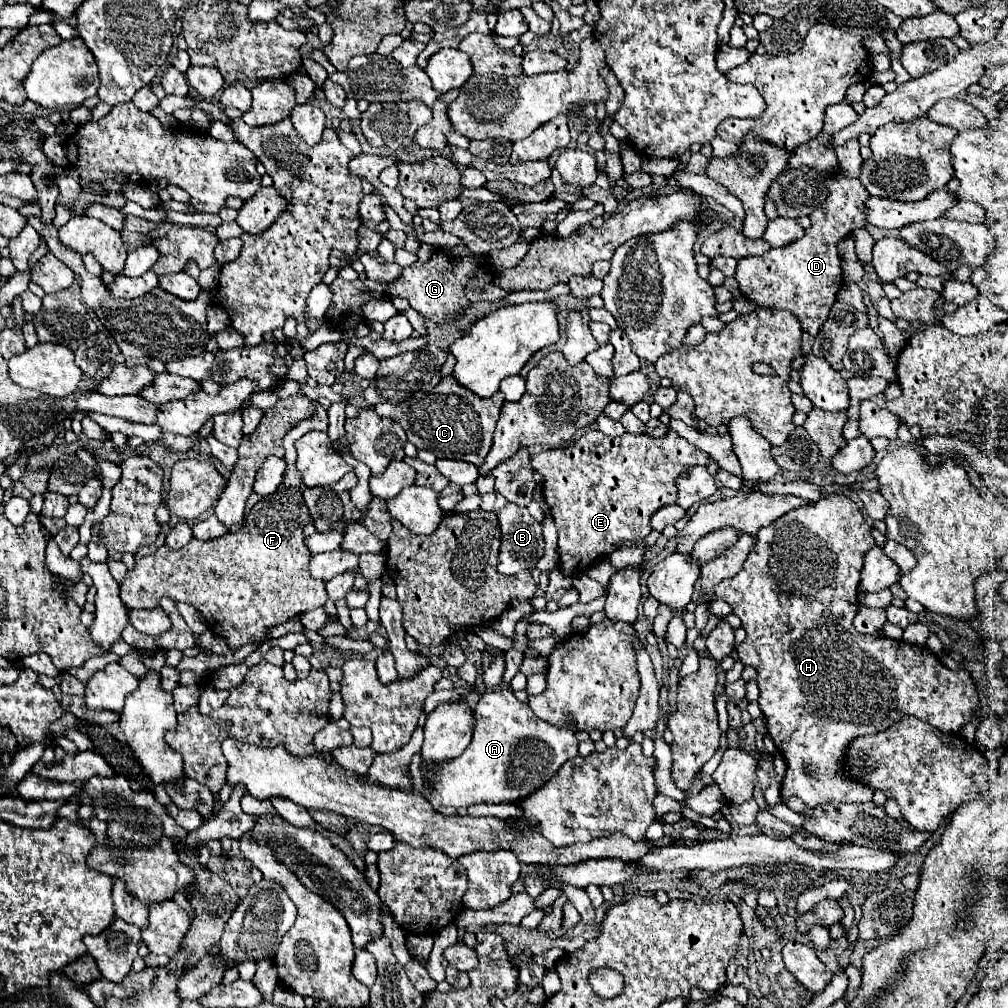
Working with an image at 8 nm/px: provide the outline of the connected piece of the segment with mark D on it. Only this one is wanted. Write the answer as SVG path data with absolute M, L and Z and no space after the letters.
M829 176L827 186L831 190L829 198L821 208L811 214L811 226L805 236L793 244L773 248L763 256L749 256L737 260L735 280L739 282L741 294L755 302L757 306L787 308L795 312L807 334L817 336L819 328L825 324L831 306L837 302L837 292L843 284L841 278L841 258L837 252L837 242L847 238L853 230L863 228L863 200L867 200L867 190L855 178Z

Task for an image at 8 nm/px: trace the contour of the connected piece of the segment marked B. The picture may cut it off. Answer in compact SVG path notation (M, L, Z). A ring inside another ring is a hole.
M505 504L497 512L497 520L499 520L499 528L501 528L501 548L499 548L499 556L497 556L497 572L511 576L525 568L529 568L529 570L535 568L537 560L543 556L543 546L545 546L543 524L537 522L525 506L517 506L517 504Z

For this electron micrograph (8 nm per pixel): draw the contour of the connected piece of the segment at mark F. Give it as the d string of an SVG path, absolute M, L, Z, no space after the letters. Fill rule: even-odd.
M279 486L275 494L261 498L253 506L251 514L245 518L245 524L239 530L227 532L227 536L205 542L193 538L185 548L179 550L167 550L167 546L159 546L151 556L135 556L135 568L129 570L125 580L119 584L121 600L127 608L147 610L157 608L157 602L163 596L187 602L203 614L211 632L223 636L231 650L239 650L247 642L267 642L267 630L271 626L283 624L299 612L319 608L327 600L325 584L321 580L315 580L309 572L311 556L303 540L303 526L309 520L311 516L305 506L301 488Z

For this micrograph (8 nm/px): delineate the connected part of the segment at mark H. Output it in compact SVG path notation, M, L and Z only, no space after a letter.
M831 494L821 498L815 504L791 510L787 516L783 516L783 520L777 520L775 524L771 524L771 528L763 528L763 532L759 532L757 536L757 544L751 550L751 556L745 560L743 570L729 578L723 580L715 586L715 596L725 600L731 608L733 614L737 614L743 622L743 628L747 632L747 638L743 644L737 644L737 654L739 660L743 662L743 666L753 666L757 670L757 686L761 688L761 696L759 696L759 708L765 716L765 724L767 724L767 734L771 736L771 740L775 742L779 754L785 758L787 762L787 774L783 778L783 786L781 786L781 798L791 798L797 796L801 798L809 808L815 808L823 802L831 802L831 800L839 800L839 802L867 802L873 798L873 792L869 786L851 780L851 776L847 774L845 766L845 754L849 744L853 742L855 736L867 736L867 734L877 734L887 730L889 726L893 726L895 722L899 722L903 716L917 716L919 720L929 722L931 726L939 728L941 732L959 732L963 728L965 722L969 722L975 714L975 710L979 710L979 696L975 690L975 682L971 680L971 676L965 670L949 670L941 664L941 660L937 660L937 656L927 648L915 648L911 644L903 644L903 640L891 640L885 636L875 638L871 634L861 634L855 630L853 626L853 618L857 614L859 608L859 574L863 568L863 556L867 550L871 550L871 546L875 546L875 540L871 536L871 526L867 524L867 520L863 518L863 514L859 512L857 504L851 502L847 496L843 494Z

